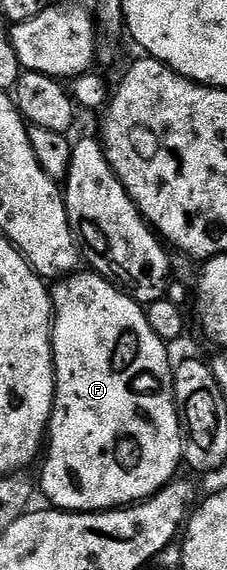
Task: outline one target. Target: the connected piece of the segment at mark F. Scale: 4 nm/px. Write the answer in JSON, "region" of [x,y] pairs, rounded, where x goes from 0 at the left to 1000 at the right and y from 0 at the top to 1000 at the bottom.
{"region":[[[335,479],[326,482],[300,484],[291,489],[264,489],[238,498],[233,509],[225,511],[225,528],[233,533],[233,565],[225,570],[225,618],[242,623],[242,714],[225,719],[225,739],[216,744],[216,775],[198,784],[198,805],[207,798],[207,814],[189,819],[189,854],[181,847],[181,861],[207,867],[207,875],[229,891],[256,893],[264,896],[326,896],[335,900],[396,900],[410,896],[480,896],[493,893],[520,893],[533,889],[555,889],[586,882],[608,882],[634,875],[665,874],[670,868],[692,867],[722,851],[758,846],[775,839],[789,812],[811,811],[806,804],[806,774],[815,768],[811,751],[797,747],[797,728],[780,719],[780,709],[749,691],[736,693],[718,686],[683,686],[670,693],[643,693],[639,688],[612,686],[612,679],[595,670],[634,658],[648,665],[687,665],[692,670],[718,672],[758,663],[762,658],[762,628],[744,618],[740,604],[709,598],[709,591],[692,591],[692,584],[674,584],[674,577],[656,577],[656,563],[648,561],[643,544],[617,533],[599,532],[590,525],[573,525],[564,518],[546,518],[542,512],[524,511],[502,500],[489,498],[471,489],[449,489],[445,484],[414,479],[379,479],[383,482],[361,482],[361,479]]]}

